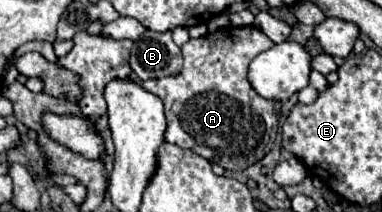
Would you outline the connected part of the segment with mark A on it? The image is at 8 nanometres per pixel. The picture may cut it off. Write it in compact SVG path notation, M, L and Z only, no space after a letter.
M250 25L250 27L226 27L220 31L208 33L206 37L190 39L188 43L184 43L182 45L184 65L182 65L178 75L150 79L150 81L138 81L146 91L158 95L164 101L164 113L168 119L164 139L168 143L182 147L182 149L190 149L208 161L216 161L224 169L242 171L242 169L254 165L258 159L262 159L270 151L270 147L276 139L280 103L260 97L252 89L252 85L248 83L246 73L248 73L250 61L258 53L270 49L272 45L274 43L254 25Z

